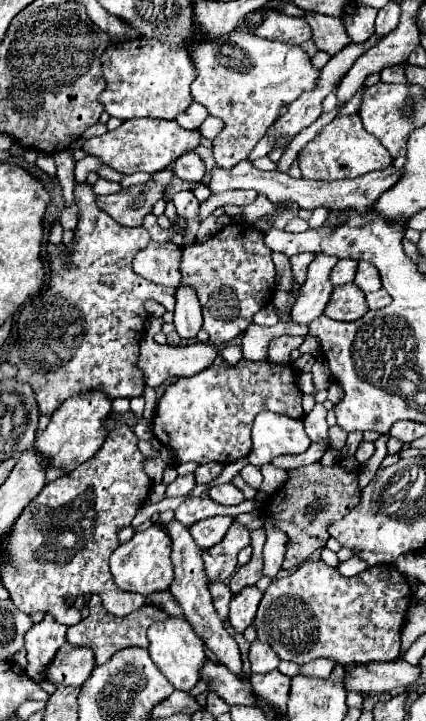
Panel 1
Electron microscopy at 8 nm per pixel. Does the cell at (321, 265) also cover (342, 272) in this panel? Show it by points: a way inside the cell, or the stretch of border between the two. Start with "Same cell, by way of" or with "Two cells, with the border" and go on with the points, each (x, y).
Two cells, with the border (335, 287), (330, 282), (329, 275), (331, 274), (332, 268), (334, 268), (334, 266), (338, 263), (339, 259)

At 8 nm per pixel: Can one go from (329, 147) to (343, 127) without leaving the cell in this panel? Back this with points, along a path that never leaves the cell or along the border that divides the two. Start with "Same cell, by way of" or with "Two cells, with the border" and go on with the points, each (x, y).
Same cell, by way of (333, 135)

